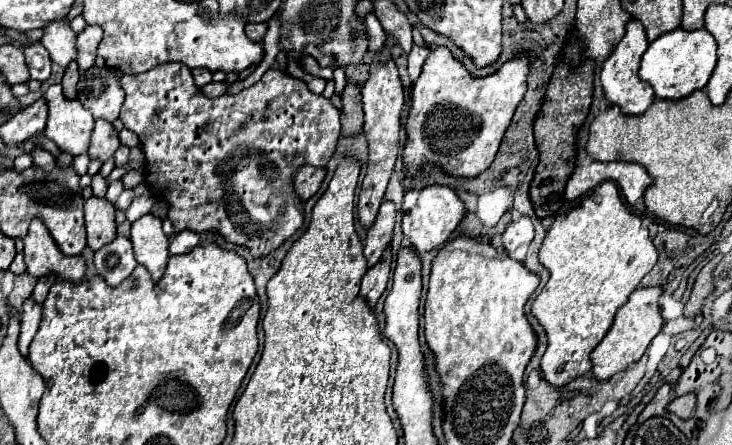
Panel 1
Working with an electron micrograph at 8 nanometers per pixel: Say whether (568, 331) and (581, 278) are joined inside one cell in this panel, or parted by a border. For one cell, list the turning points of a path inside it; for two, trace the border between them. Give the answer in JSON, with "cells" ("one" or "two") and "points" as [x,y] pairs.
{"cells":"one","points":[[568,324],[574,295]]}

